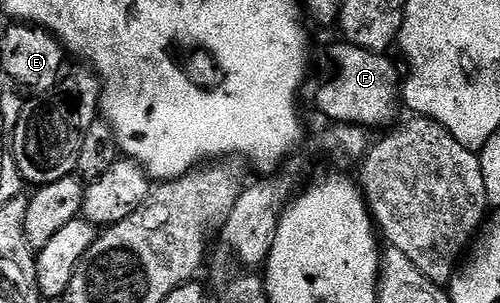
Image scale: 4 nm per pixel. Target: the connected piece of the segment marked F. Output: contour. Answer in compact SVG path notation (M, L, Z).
M345 41L337 42L322 55L326 72L314 91L314 103L319 113L326 119L334 119L330 121L338 125L389 128L399 118L400 75L398 79L397 65L389 59L389 54L360 49Z

